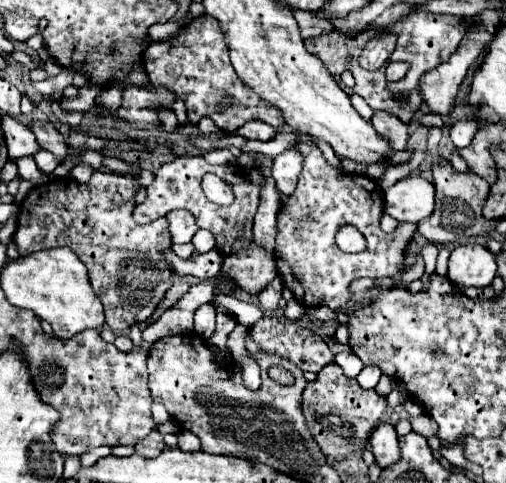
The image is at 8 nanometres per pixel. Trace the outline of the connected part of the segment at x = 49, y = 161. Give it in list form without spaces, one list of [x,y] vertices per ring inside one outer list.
[[[41,148],[33,158],[35,158],[35,162],[37,162],[37,168],[39,168],[41,172],[47,172],[47,174],[53,172],[53,170],[59,166],[59,160],[57,160],[51,152],[47,152],[47,150],[43,150],[43,148]]]

